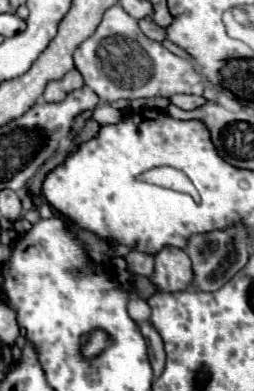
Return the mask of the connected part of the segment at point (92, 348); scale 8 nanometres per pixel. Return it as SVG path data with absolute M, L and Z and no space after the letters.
M92 329L90 335L88 335L88 339L86 339L84 345L82 345L82 355L84 355L86 359L94 359L94 357L98 357L108 345L110 345L110 335L108 335L106 331L102 331L102 329Z

